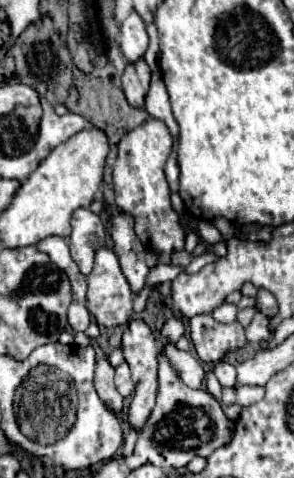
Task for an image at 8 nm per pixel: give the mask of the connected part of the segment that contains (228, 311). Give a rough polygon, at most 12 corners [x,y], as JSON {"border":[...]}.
{"border":[[219,306],[212,312],[224,324],[237,319],[238,307]]}

